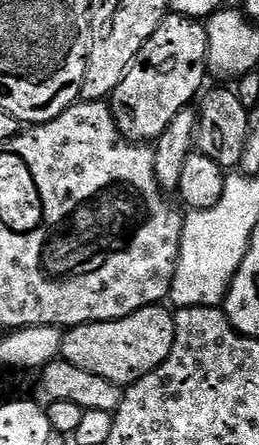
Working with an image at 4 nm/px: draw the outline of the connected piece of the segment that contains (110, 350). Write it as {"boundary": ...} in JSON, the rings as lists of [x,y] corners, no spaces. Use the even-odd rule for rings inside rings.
{"boundary":[[[163,305],[143,307],[124,319],[114,319],[108,323],[82,323],[80,327],[64,330],[62,362],[77,365],[77,369],[85,369],[85,373],[97,373],[97,377],[105,377],[105,381],[113,381],[120,385],[136,383],[138,379],[161,366],[165,357],[169,357],[169,349],[173,349],[175,317],[165,308]]]}

